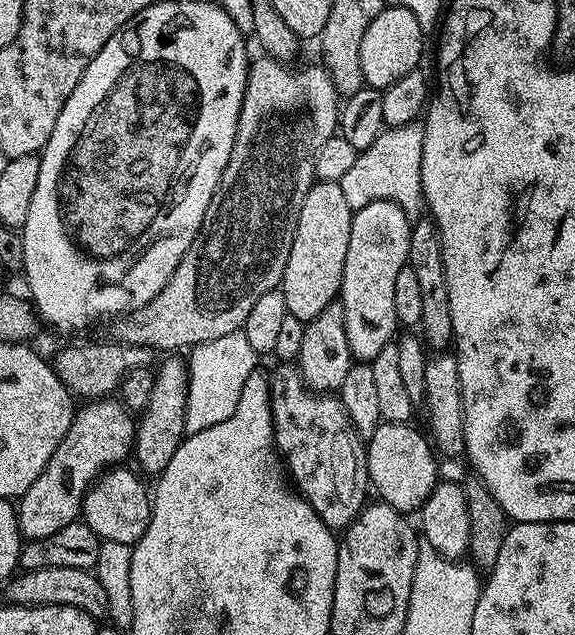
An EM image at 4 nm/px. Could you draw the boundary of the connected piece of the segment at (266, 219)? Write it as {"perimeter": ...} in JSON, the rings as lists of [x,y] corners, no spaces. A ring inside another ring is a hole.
{"perimeter":[[[261,55],[258,58],[258,61],[256,58],[249,66],[247,91],[243,95],[243,107],[239,115],[235,143],[231,147],[231,159],[223,171],[219,187],[207,207],[205,224],[202,225],[195,243],[191,243],[187,255],[183,255],[179,267],[175,267],[175,275],[171,275],[167,287],[163,287],[163,291],[159,291],[159,295],[155,295],[155,299],[151,299],[151,303],[147,303],[142,309],[135,309],[112,322],[112,340],[122,345],[138,345],[150,351],[158,351],[157,349],[181,351],[177,349],[186,348],[185,350],[188,350],[192,346],[202,345],[211,339],[220,339],[223,335],[231,335],[244,326],[247,315],[251,312],[251,306],[262,295],[267,295],[267,291],[276,289],[281,284],[283,271],[287,267],[287,255],[291,255],[291,243],[299,219],[299,207],[303,207],[303,199],[307,199],[307,191],[315,184],[317,149],[323,147],[323,143],[327,143],[327,139],[334,137],[339,129],[339,94],[324,64],[316,63],[317,65],[305,65],[302,69],[293,69],[297,67],[290,67],[286,62],[276,61],[273,57]]]}

